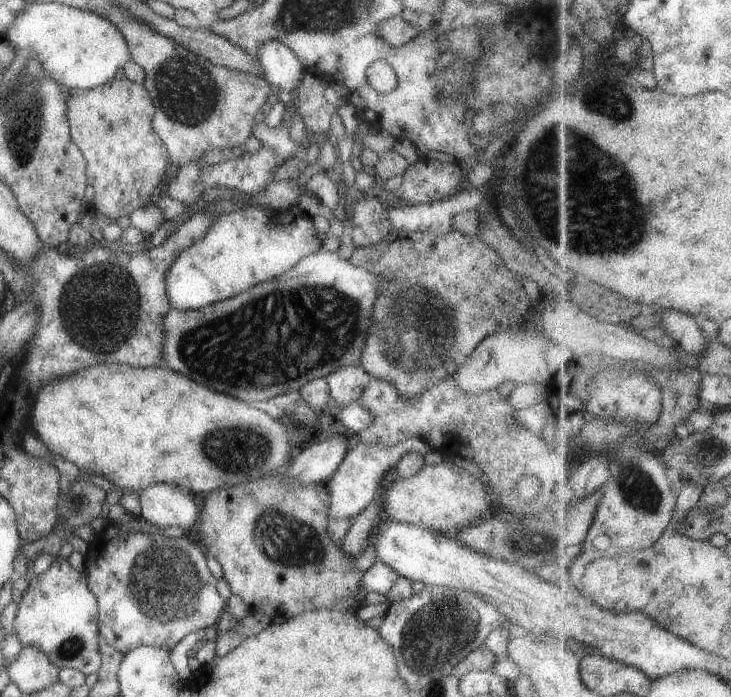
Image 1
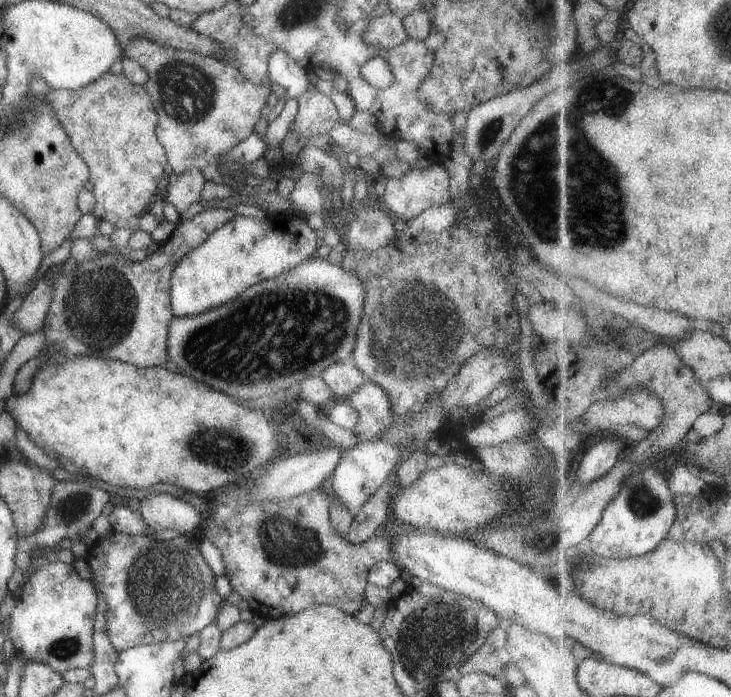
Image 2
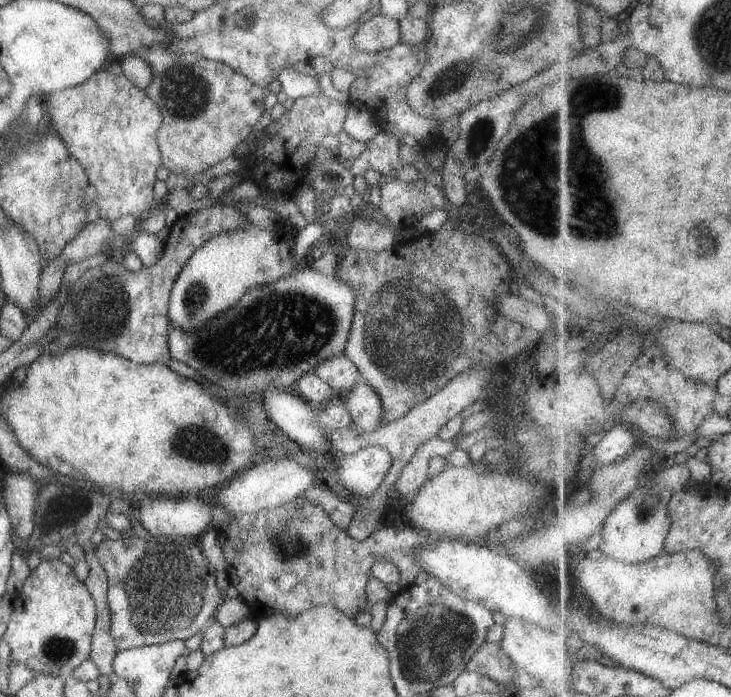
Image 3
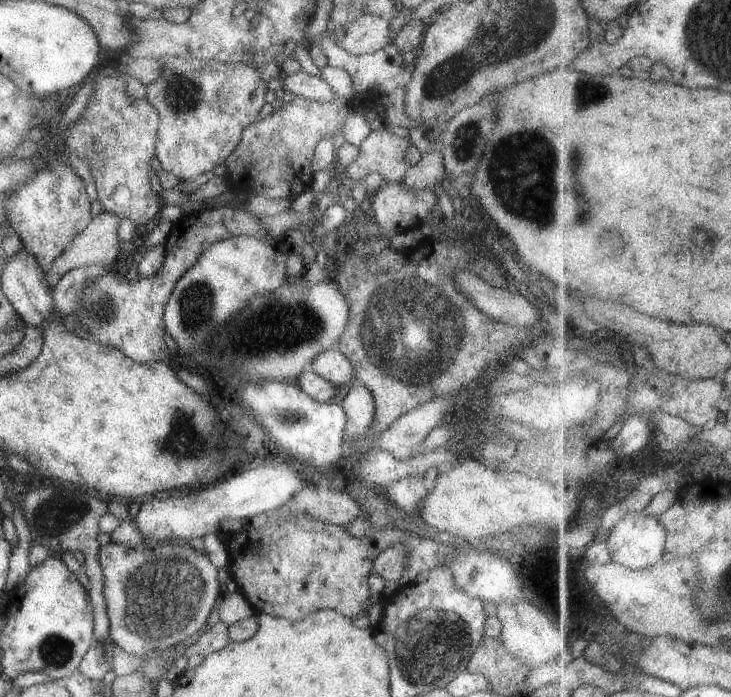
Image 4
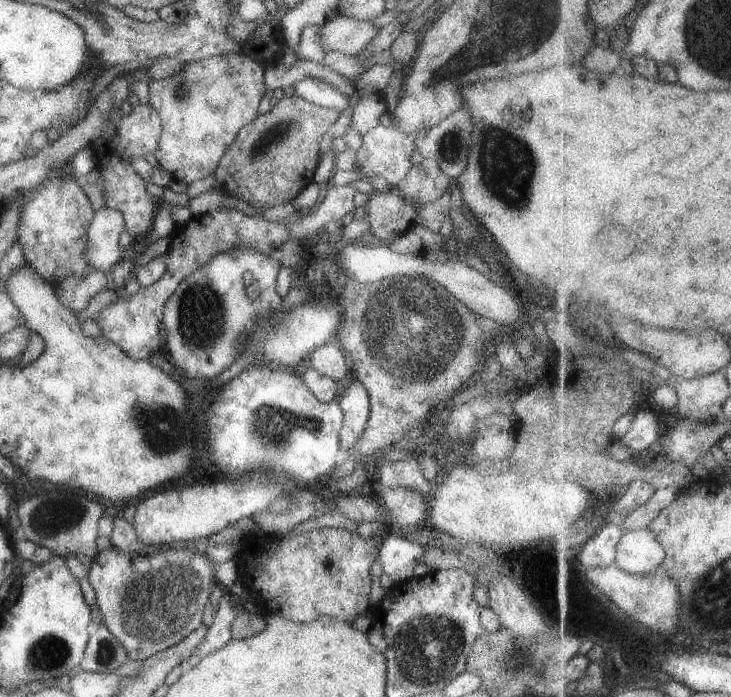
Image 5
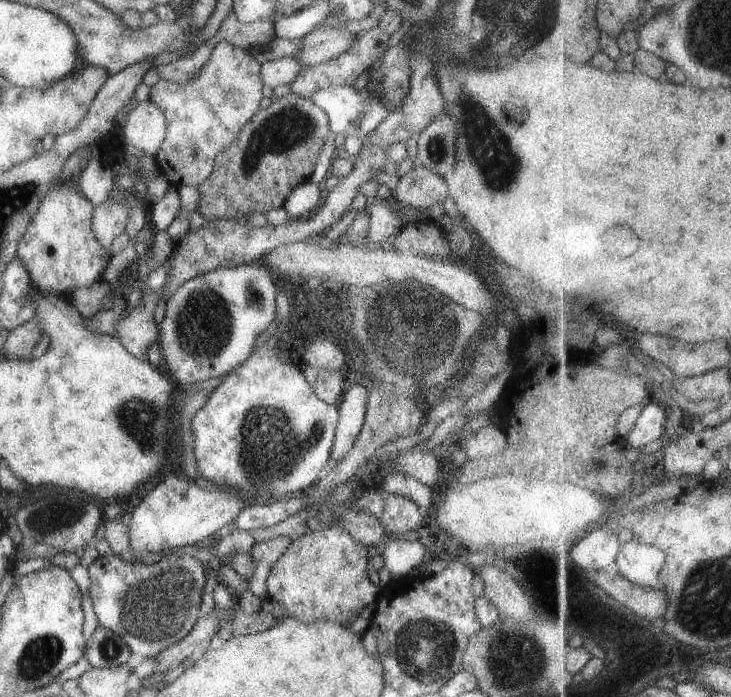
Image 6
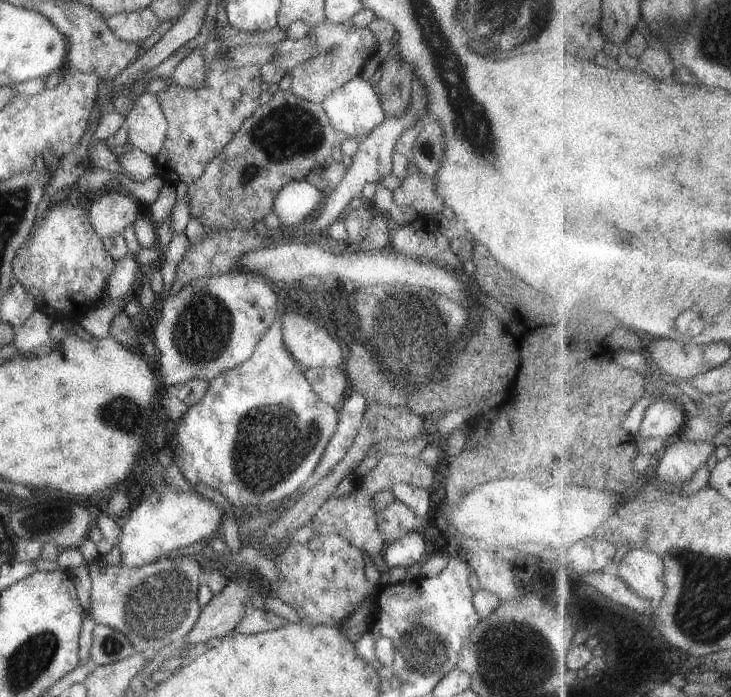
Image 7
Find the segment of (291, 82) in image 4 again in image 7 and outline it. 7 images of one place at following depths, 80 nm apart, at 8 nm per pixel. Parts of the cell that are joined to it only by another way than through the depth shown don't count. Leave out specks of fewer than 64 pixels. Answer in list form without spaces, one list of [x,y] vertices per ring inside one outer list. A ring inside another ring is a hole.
[[[359,75],[343,84],[343,86],[331,90],[329,95],[319,102],[318,106],[323,110],[327,122],[329,122],[329,126],[333,130],[353,139],[365,137],[375,126],[378,126],[384,120],[385,116],[375,90],[371,88],[369,82],[362,80]]]

